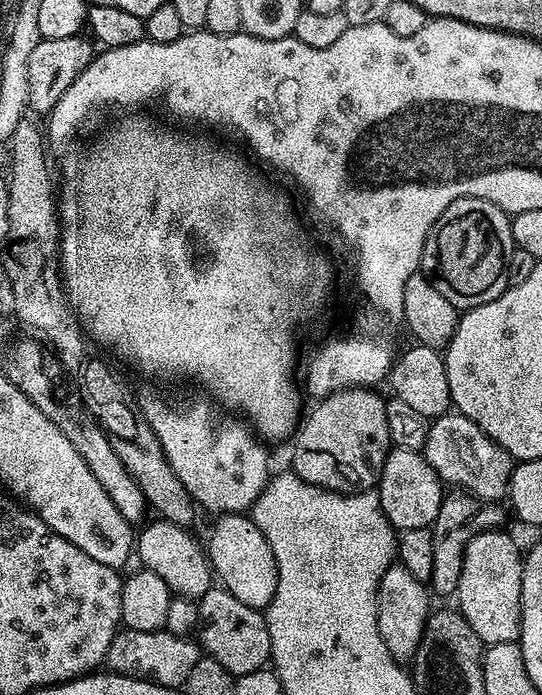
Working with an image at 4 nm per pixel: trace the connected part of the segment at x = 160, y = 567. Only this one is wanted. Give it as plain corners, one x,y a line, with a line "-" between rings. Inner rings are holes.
170,518
147,524
139,529
134,540
135,555
140,555
140,560
144,563
141,565
147,571
158,574
158,578
162,578
162,582
166,582
166,586
175,595
188,596
191,600
199,601
200,596
214,586
214,573
205,545
199,544
188,533
191,531
185,525
176,524

